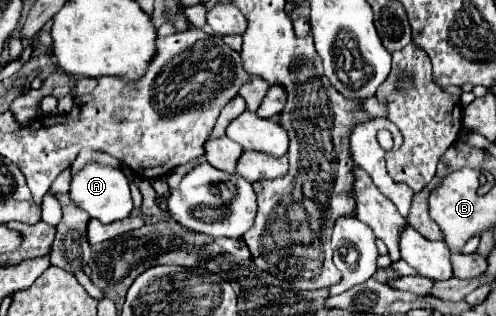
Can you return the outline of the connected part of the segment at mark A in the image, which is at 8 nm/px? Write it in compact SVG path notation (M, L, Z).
M88 164L78 174L72 176L70 198L74 200L74 204L78 208L86 210L92 218L100 220L102 224L122 220L122 218L130 216L130 212L134 208L132 206L132 196L130 196L130 184L128 184L128 178L124 176L124 172L118 170L118 168L98 166L98 164Z

